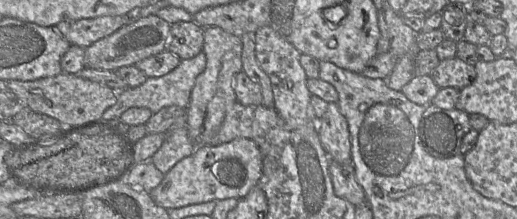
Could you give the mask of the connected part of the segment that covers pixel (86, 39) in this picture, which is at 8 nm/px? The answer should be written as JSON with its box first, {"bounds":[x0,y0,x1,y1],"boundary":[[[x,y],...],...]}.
{"bounds":[67,16,128,49],"boundary":[[[100,16],[73,21],[67,33],[67,40],[71,45],[86,49],[128,24],[128,21],[127,16]]]}

